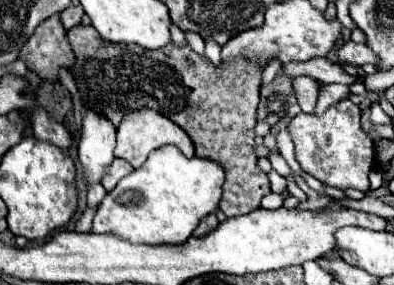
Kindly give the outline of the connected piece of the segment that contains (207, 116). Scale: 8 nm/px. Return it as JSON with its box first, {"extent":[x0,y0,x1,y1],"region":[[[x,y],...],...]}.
{"extent":[67,25,271,217],"region":[[[77,25],[67,31],[67,39],[71,51],[75,55],[75,63],[71,67],[77,91],[81,93],[81,103],[85,109],[99,113],[101,117],[109,119],[115,127],[123,121],[123,117],[131,111],[139,111],[149,107],[159,115],[165,115],[173,123],[177,123],[193,141],[197,149],[197,157],[217,161],[225,171],[223,183],[223,197],[219,201],[219,209],[227,217],[239,217],[259,209],[261,199],[271,193],[267,175],[257,167],[257,155],[253,153],[255,145],[255,111],[259,105],[259,87],[263,67],[247,61],[245,57],[233,57],[231,61],[223,61],[219,67],[213,65],[205,55],[197,55],[191,47],[169,43],[157,51],[143,49],[139,45],[119,45],[105,41],[93,27]]]}

